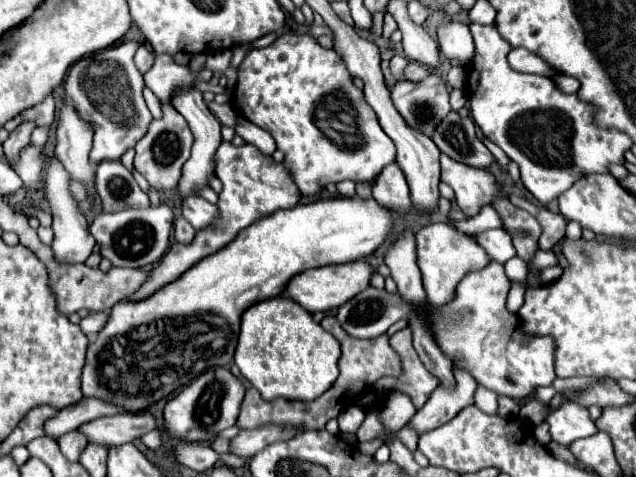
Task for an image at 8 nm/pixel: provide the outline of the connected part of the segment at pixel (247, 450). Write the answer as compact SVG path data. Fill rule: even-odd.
M260 426L260 430L242 430L236 438L230 440L230 452L244 460L250 460L268 444L290 438L294 438L292 430L280 430L278 426Z

